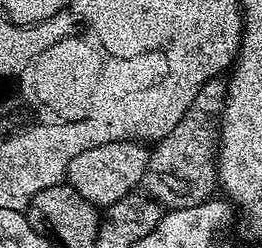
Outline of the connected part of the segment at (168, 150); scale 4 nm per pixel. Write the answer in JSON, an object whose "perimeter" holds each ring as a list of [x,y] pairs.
{"perimeter":[[[220,75],[212,77],[202,87],[202,91],[194,95],[194,103],[190,103],[186,115],[182,115],[174,131],[170,131],[170,135],[166,135],[151,146],[156,157],[148,154],[152,169],[146,167],[144,171],[148,177],[148,185],[143,188],[143,192],[146,193],[152,189],[148,196],[156,193],[152,200],[159,206],[163,201],[168,201],[164,207],[165,210],[201,205],[217,192],[216,146],[220,113],[224,110],[225,92],[225,78]]]}

